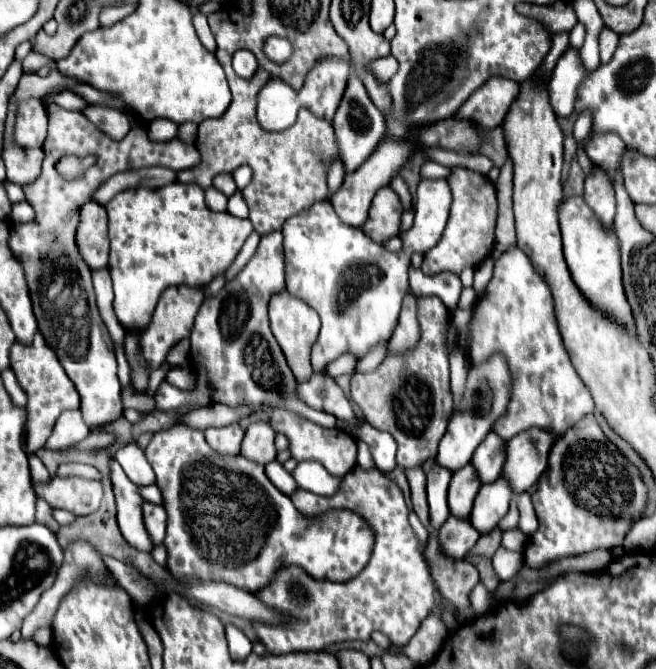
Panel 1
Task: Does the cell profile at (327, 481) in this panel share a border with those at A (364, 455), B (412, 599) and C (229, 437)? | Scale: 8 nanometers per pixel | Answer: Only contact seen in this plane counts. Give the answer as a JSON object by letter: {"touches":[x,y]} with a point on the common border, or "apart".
{"A":"apart","B":{"touches":[320,494]},"C":"apart"}

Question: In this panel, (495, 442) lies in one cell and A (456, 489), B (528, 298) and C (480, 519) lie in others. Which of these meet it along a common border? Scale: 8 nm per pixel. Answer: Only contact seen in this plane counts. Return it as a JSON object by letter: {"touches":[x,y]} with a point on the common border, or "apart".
{"A":{"touches":[477,472]},"B":{"touches":[499,435]},"C":{"touches":[492,481]}}

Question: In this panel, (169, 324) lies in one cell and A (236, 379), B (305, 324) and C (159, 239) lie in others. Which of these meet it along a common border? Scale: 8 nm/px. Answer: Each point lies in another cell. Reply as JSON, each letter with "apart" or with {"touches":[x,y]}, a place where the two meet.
{"A":{"touches":[195,317]},"B":"apart","C":{"touches":[161,295]}}

